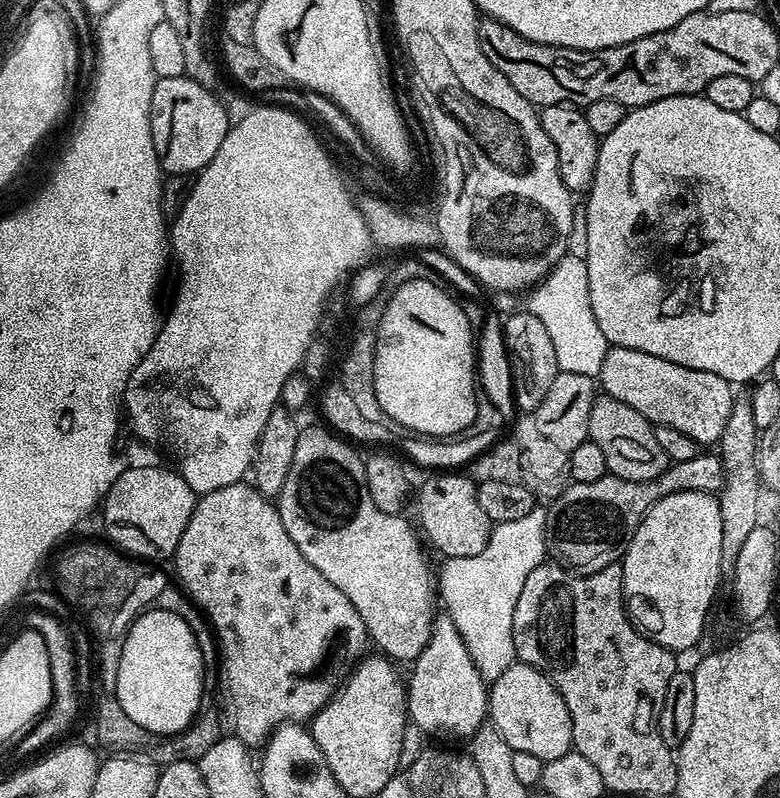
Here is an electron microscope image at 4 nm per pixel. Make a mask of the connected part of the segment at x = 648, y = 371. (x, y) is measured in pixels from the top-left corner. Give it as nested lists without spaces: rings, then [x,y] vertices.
[[[615,346],[609,347],[602,362],[598,384],[607,395],[618,398],[618,402],[626,402],[626,406],[638,410],[638,414],[645,416],[653,425],[674,426],[674,430],[690,434],[690,438],[697,440],[701,446],[712,446],[719,441],[734,399],[733,385],[718,378],[718,374],[690,370],[642,350]]]

